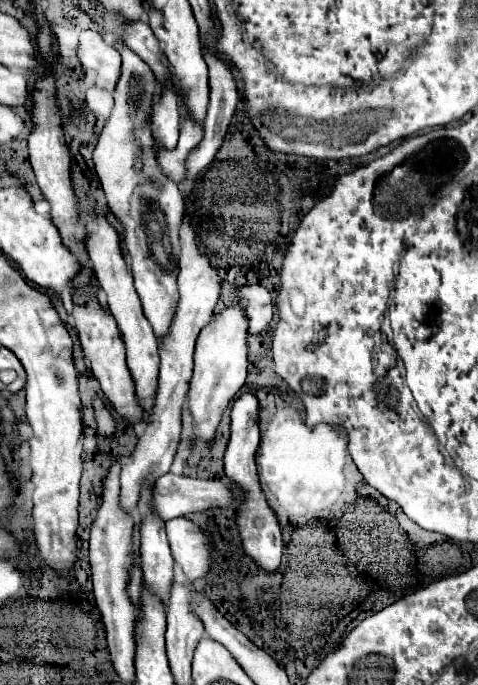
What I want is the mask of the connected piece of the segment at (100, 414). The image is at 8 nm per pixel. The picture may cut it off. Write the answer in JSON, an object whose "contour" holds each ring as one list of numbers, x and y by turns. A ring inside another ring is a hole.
{"contour":[[95,399,95,401,93,401,93,407,95,407,95,415,97,415,97,431,99,431,101,435,111,437,113,431,115,431,115,421,113,421,113,417,109,415,109,411,105,409,105,403,99,401,99,399]]}

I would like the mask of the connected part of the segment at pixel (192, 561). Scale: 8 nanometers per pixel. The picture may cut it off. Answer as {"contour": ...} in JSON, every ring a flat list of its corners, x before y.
{"contour":[[185,517,167,521,165,529,173,559,183,569,187,579,195,581,203,577,211,567,211,557,209,557,211,547,207,535,199,529,197,523]]}

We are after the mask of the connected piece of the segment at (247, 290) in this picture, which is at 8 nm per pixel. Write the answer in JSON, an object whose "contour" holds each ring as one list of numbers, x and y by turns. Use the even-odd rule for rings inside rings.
{"contour":[[245,285,239,289,241,301,245,301,245,313,249,315,249,333,261,333,273,319,273,299,263,285]]}

